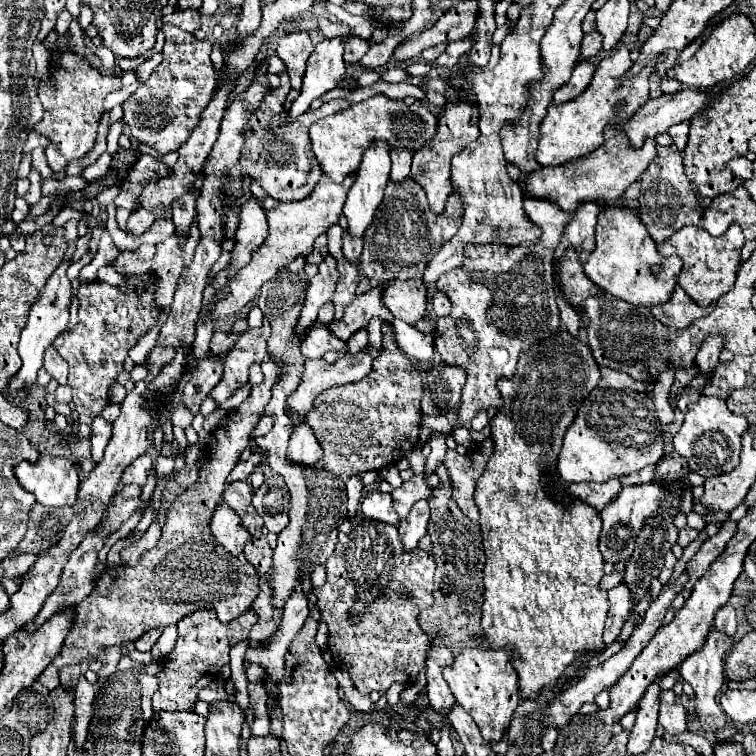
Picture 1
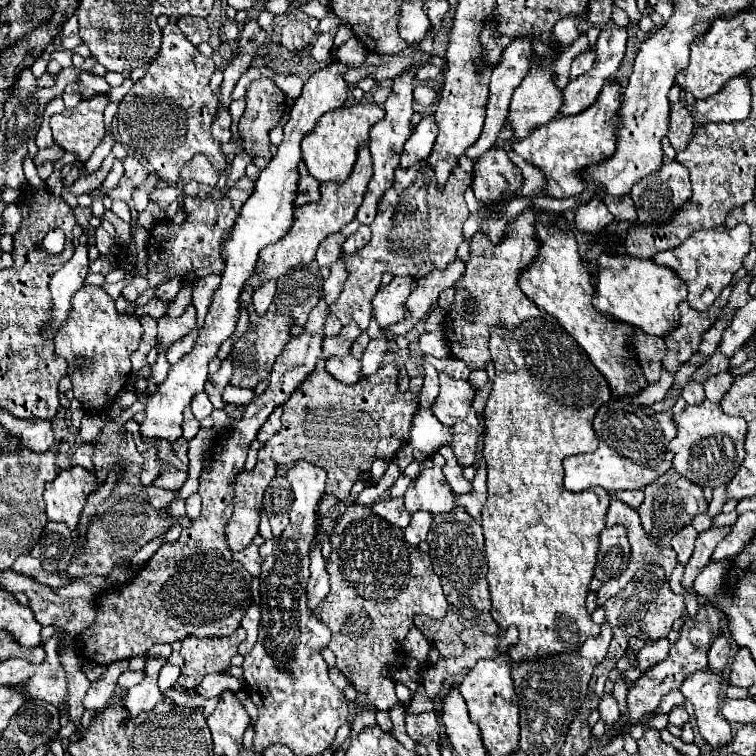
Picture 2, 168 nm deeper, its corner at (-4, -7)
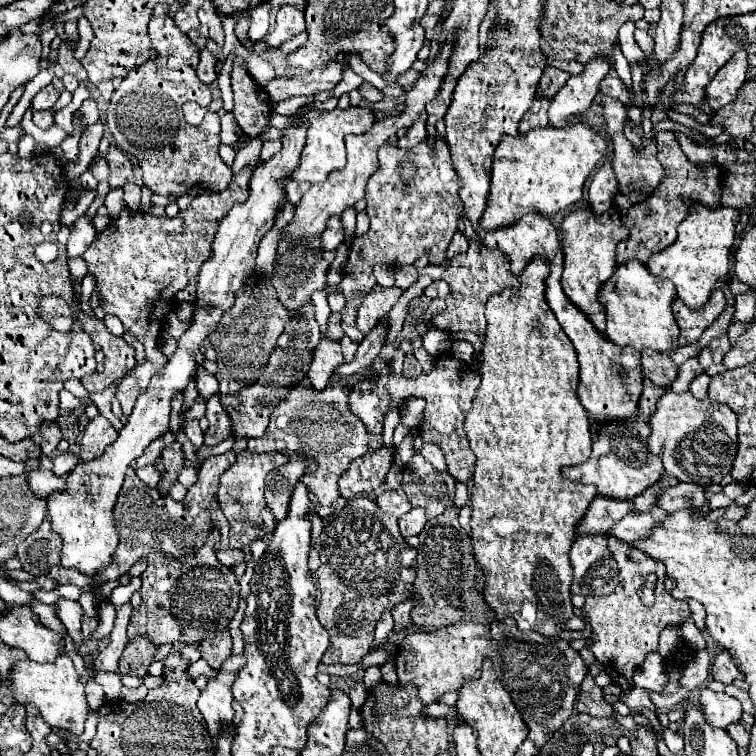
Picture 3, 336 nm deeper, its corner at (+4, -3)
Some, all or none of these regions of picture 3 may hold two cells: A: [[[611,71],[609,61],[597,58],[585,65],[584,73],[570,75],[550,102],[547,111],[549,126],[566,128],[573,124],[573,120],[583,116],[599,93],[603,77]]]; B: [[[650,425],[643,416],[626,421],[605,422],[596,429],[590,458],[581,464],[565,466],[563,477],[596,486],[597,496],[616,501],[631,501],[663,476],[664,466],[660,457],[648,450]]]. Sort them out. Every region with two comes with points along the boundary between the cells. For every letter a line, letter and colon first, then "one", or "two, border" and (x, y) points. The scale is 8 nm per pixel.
A: one
B: one

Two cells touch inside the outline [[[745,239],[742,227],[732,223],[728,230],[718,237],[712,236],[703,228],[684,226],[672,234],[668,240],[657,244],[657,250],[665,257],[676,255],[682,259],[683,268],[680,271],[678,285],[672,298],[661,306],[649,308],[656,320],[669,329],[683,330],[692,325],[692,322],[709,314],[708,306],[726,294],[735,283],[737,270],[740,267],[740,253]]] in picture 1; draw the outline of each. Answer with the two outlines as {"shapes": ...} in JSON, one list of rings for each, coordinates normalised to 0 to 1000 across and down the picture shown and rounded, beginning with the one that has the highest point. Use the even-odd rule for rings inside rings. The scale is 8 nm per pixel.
{"shapes":[[[[968,295],[963,304],[950,313],[942,312],[930,302],[910,298],[889,310],[880,320],[869,323],[869,331],[880,340],[894,337],[902,343],[903,354],[898,362],[897,377],[923,406],[937,407],[952,394],[954,389],[960,389],[968,382],[980,349],[979,335],[985,320],[988,317],[981,300],[974,295]]],[[[894,377],[889,394],[874,405],[858,407],[868,423],[873,425],[878,431],[885,431],[885,435],[903,437],[915,430],[915,426],[935,418],[937,407],[923,406],[921,399],[911,394],[905,382],[899,377]]]]}

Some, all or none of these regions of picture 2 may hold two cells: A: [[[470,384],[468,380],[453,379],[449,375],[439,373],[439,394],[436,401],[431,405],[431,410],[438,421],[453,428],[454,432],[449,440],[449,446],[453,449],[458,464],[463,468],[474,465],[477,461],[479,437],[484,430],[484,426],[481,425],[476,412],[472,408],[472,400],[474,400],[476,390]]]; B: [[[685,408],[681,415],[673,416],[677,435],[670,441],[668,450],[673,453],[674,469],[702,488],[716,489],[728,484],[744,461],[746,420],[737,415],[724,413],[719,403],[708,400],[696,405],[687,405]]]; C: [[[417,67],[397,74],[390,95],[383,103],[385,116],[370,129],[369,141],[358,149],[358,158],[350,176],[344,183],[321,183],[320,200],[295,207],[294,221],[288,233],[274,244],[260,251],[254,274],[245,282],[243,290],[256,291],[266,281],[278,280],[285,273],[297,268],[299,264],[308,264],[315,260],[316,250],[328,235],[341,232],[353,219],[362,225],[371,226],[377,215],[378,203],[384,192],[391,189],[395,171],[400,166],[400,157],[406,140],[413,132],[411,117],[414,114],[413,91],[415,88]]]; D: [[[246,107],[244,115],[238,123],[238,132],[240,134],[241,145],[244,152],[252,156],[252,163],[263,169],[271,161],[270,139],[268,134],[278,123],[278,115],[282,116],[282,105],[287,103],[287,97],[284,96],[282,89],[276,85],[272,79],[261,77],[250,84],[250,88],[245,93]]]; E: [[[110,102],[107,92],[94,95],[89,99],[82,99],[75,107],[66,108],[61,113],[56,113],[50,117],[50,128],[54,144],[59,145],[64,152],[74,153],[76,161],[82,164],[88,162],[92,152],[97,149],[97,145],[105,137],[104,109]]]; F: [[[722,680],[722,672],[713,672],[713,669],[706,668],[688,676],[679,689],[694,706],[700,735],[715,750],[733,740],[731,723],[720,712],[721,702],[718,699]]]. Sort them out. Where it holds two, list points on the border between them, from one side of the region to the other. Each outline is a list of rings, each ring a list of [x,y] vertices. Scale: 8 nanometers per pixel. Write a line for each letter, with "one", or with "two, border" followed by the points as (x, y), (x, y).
A: one
B: one
C: two, border (367, 143), (371, 158), (372, 174), (361, 202), (356, 209), (355, 218)
D: one
E: one
F: one

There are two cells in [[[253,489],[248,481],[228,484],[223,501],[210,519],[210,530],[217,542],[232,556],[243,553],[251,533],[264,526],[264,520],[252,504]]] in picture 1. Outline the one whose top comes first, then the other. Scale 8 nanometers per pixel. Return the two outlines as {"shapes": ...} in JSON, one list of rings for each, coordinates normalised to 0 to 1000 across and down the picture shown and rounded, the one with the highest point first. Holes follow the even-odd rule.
{"shapes":[[[[328,636],[302,640],[295,651],[295,663],[317,681],[323,698],[331,705],[341,704],[349,696],[349,688],[333,667],[333,659],[335,647]]],[[[298,663],[286,671],[278,687],[278,701],[287,717],[307,735],[321,731],[332,705],[323,698],[319,684]]]]}

